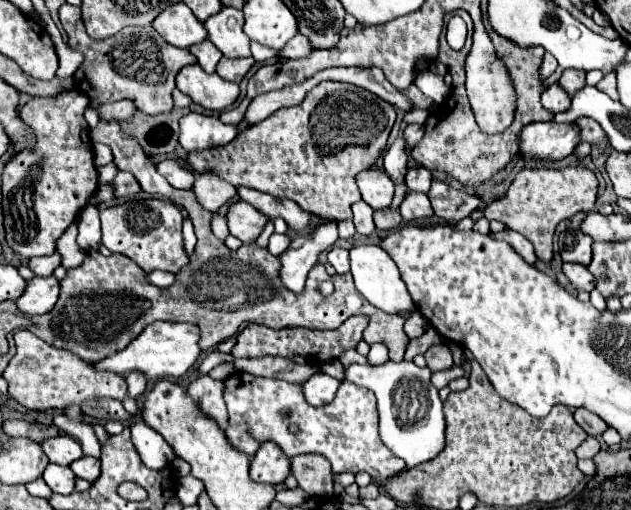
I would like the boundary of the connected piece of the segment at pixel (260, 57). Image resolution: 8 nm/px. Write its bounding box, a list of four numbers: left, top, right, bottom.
[250,41,279,63]

